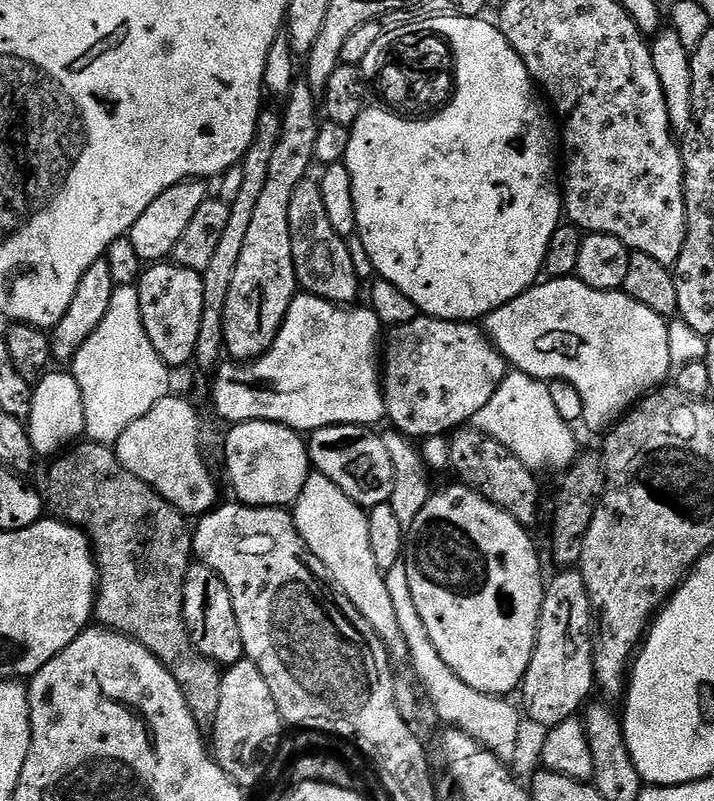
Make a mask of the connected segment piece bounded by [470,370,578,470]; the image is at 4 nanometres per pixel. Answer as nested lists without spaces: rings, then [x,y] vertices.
[[[509,371],[498,390],[494,390],[494,398],[490,398],[490,402],[486,402],[482,410],[478,410],[470,424],[475,431],[502,442],[502,446],[506,446],[510,454],[517,456],[527,468],[533,470],[566,470],[578,455],[576,436],[572,433],[573,425],[558,414],[558,409],[550,398],[548,384],[525,372]]]

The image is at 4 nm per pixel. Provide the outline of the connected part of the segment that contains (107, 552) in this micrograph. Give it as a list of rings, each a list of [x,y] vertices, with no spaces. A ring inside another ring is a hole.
[[[77,443],[71,450],[53,459],[51,464],[48,481],[42,487],[47,511],[55,519],[79,528],[92,542],[92,555],[96,558],[98,573],[95,619],[103,627],[121,632],[123,636],[146,646],[146,650],[150,650],[150,654],[154,654],[154,658],[170,670],[174,682],[178,682],[186,698],[186,706],[190,706],[190,714],[194,714],[194,722],[198,722],[200,731],[211,733],[218,722],[218,709],[222,702],[222,668],[207,660],[193,646],[184,621],[184,579],[193,555],[193,529],[189,521],[183,512],[163,500],[149,484],[142,482],[142,478],[134,478],[134,474],[118,462],[115,451],[107,444]]]

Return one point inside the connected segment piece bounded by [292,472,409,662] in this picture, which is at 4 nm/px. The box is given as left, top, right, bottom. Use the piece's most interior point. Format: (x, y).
(336, 529)

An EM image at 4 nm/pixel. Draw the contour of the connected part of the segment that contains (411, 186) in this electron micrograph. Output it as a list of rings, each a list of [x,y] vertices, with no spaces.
[[[438,16],[438,26],[440,32],[448,32],[448,36],[452,36],[452,44],[456,44],[456,56],[460,56],[460,96],[456,96],[456,104],[452,104],[452,108],[448,108],[448,112],[444,112],[440,120],[432,116],[432,124],[427,124],[423,118],[403,120],[392,112],[365,107],[356,123],[351,125],[350,146],[346,150],[343,163],[350,170],[354,190],[356,235],[362,238],[366,254],[370,254],[373,273],[379,279],[394,282],[394,286],[398,286],[398,290],[402,290],[402,294],[406,294],[406,298],[410,298],[410,302],[414,302],[417,310],[425,316],[433,316],[439,320],[476,322],[506,306],[506,302],[521,296],[541,279],[544,272],[544,259],[550,246],[550,238],[554,238],[554,230],[562,223],[562,184],[558,179],[558,124],[557,121],[556,124],[552,121],[547,106],[540,101],[541,93],[526,70],[522,58],[518,58],[510,42],[506,42],[493,21],[491,24],[488,18],[479,16]]]

